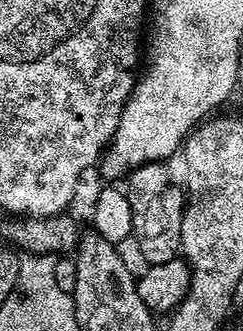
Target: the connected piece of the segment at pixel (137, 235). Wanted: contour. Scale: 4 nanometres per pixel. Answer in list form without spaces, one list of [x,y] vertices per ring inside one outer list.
[[[166,162],[143,163],[134,168],[126,178],[125,190],[129,197],[129,207],[133,212],[132,234],[140,255],[148,266],[164,264],[178,258],[181,221],[186,210],[187,197],[184,188],[172,183],[173,175]]]

